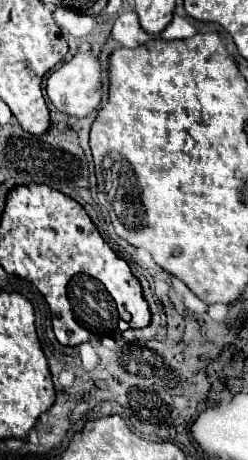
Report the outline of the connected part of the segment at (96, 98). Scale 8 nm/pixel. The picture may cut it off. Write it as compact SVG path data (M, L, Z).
M78 52L70 62L60 66L56 72L52 72L46 80L46 94L50 102L56 106L58 112L74 116L74 118L86 118L92 114L102 98L100 88L100 64L98 58L92 52Z

